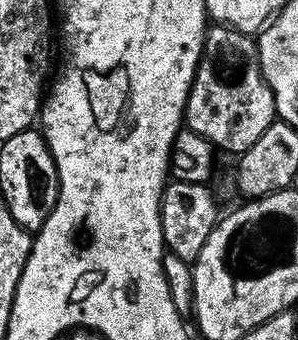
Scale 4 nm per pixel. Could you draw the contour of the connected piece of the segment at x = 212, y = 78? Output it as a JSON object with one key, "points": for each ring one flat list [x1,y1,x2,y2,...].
{"points":[[210,24,205,31,205,46,195,71,195,79,191,83,191,91,187,95,184,124,203,139,207,139,218,150,226,149,229,153,240,155,267,131,269,124,277,117,277,108,271,95,271,87,263,79,263,71,259,67,256,40,248,33,240,33,230,25]]}

